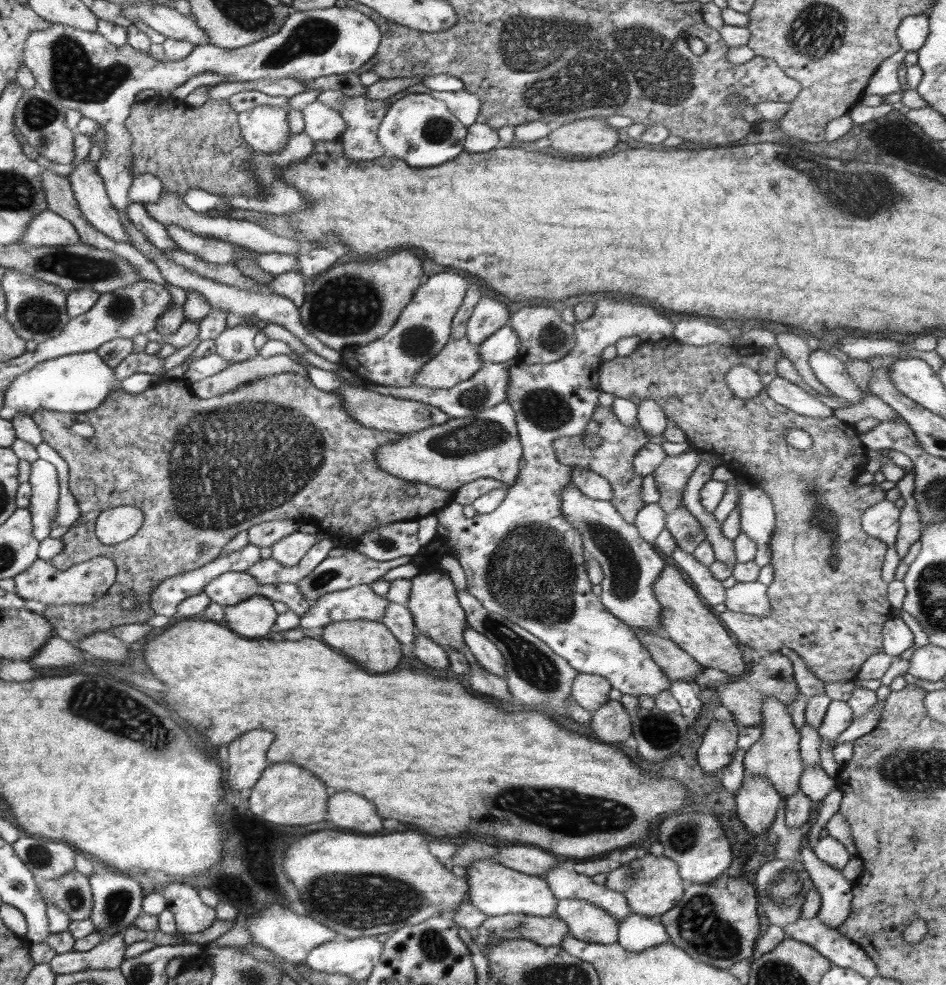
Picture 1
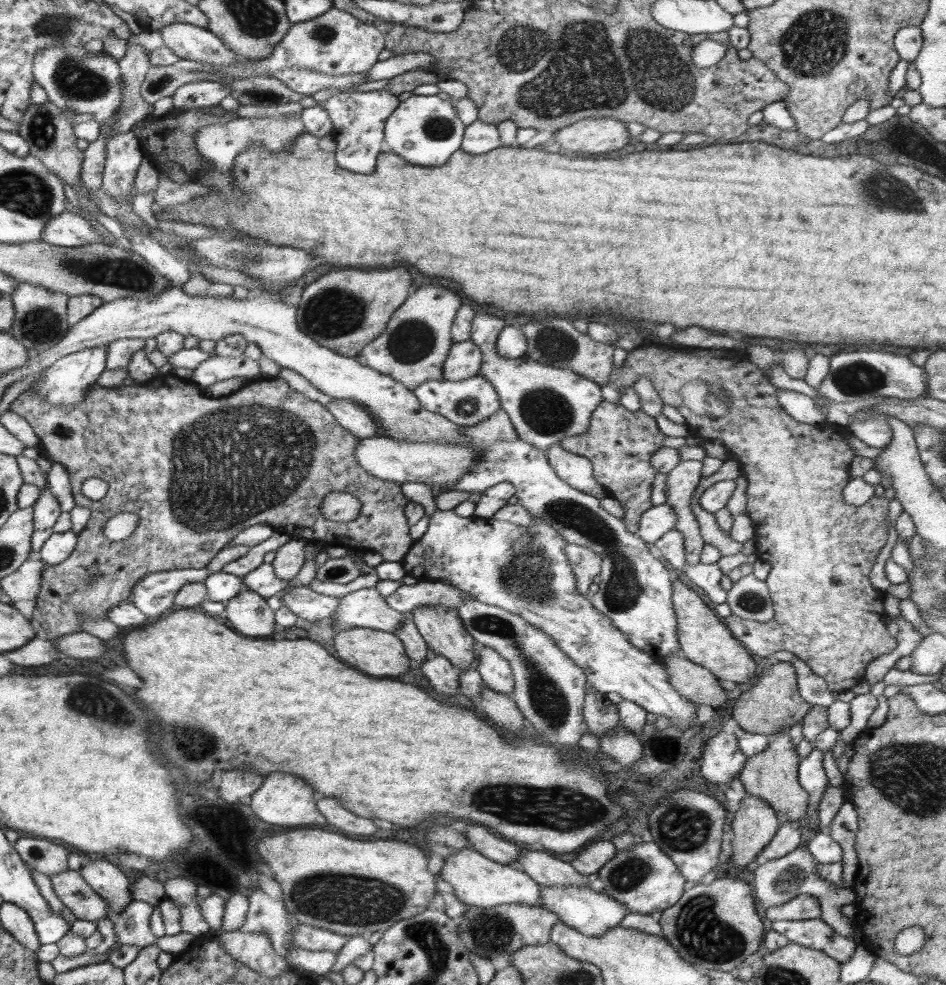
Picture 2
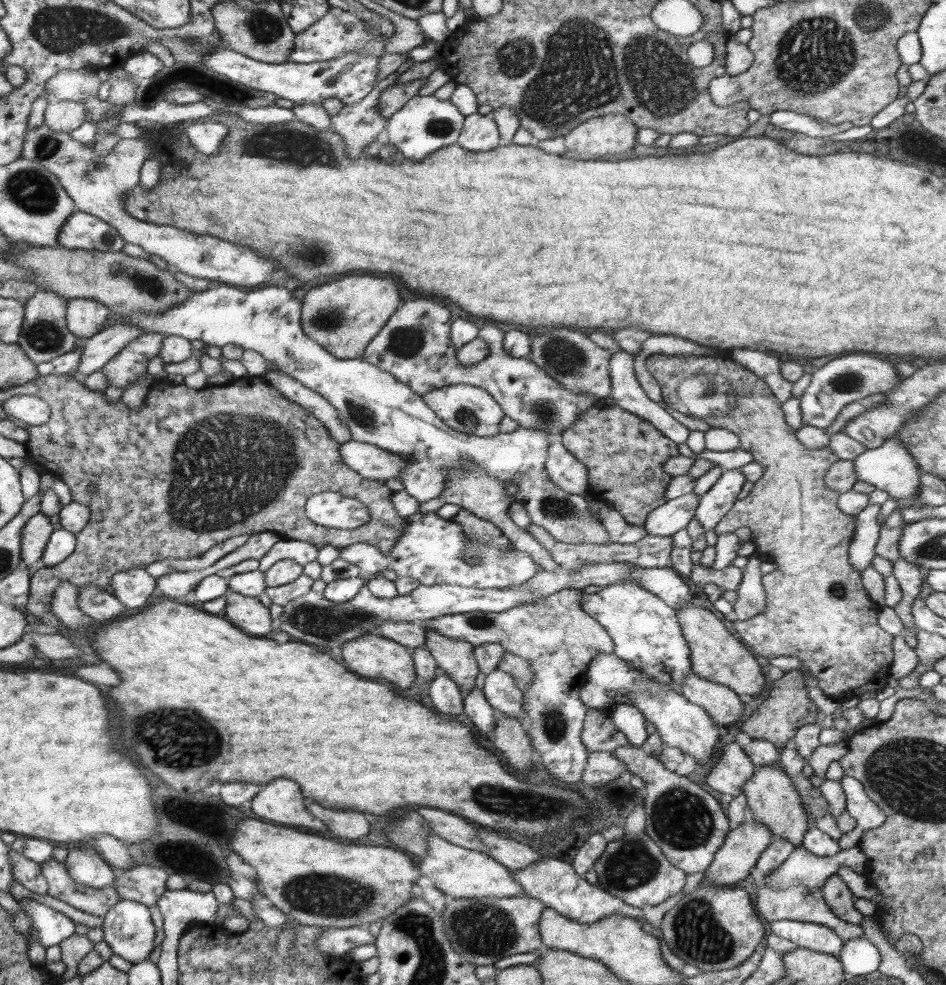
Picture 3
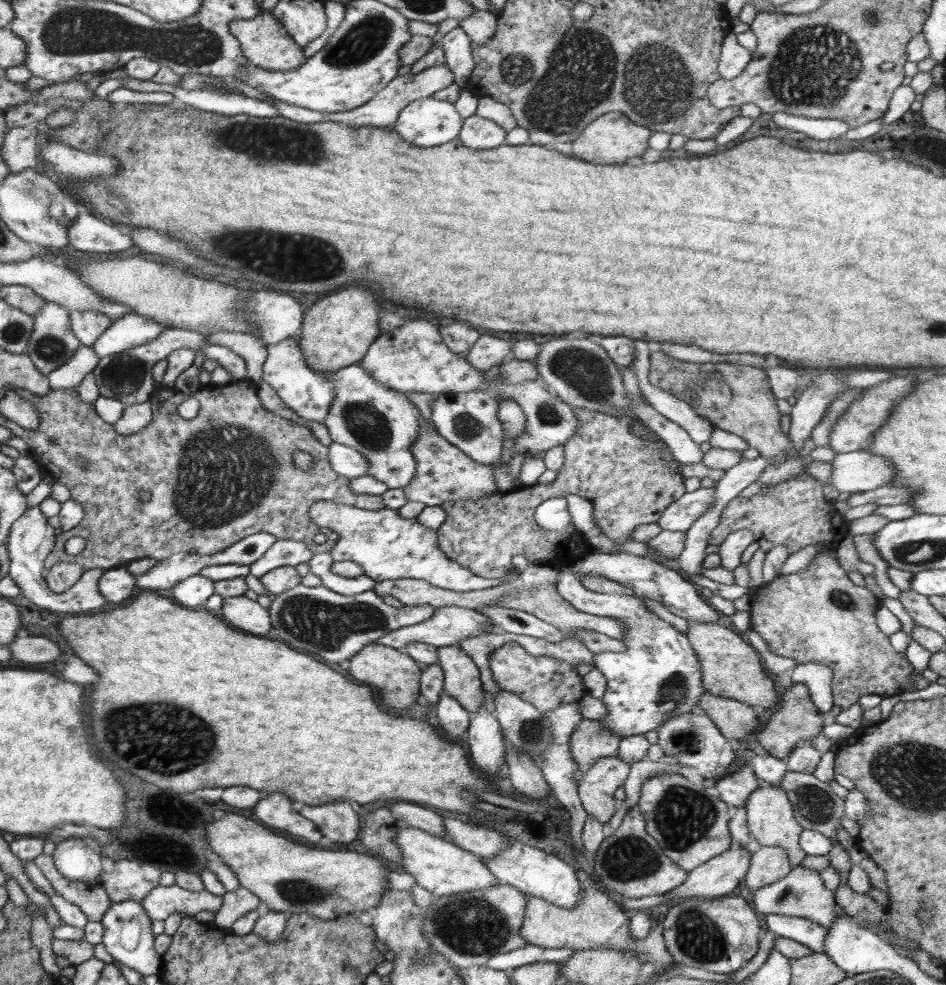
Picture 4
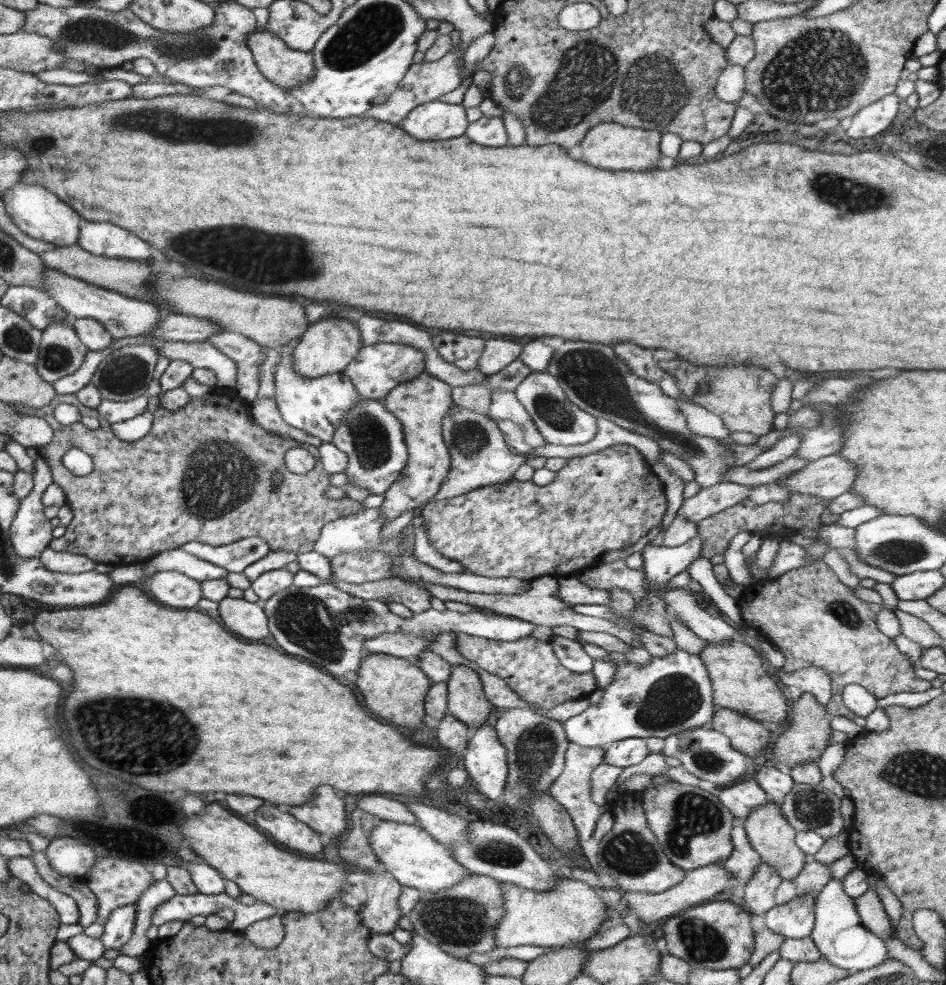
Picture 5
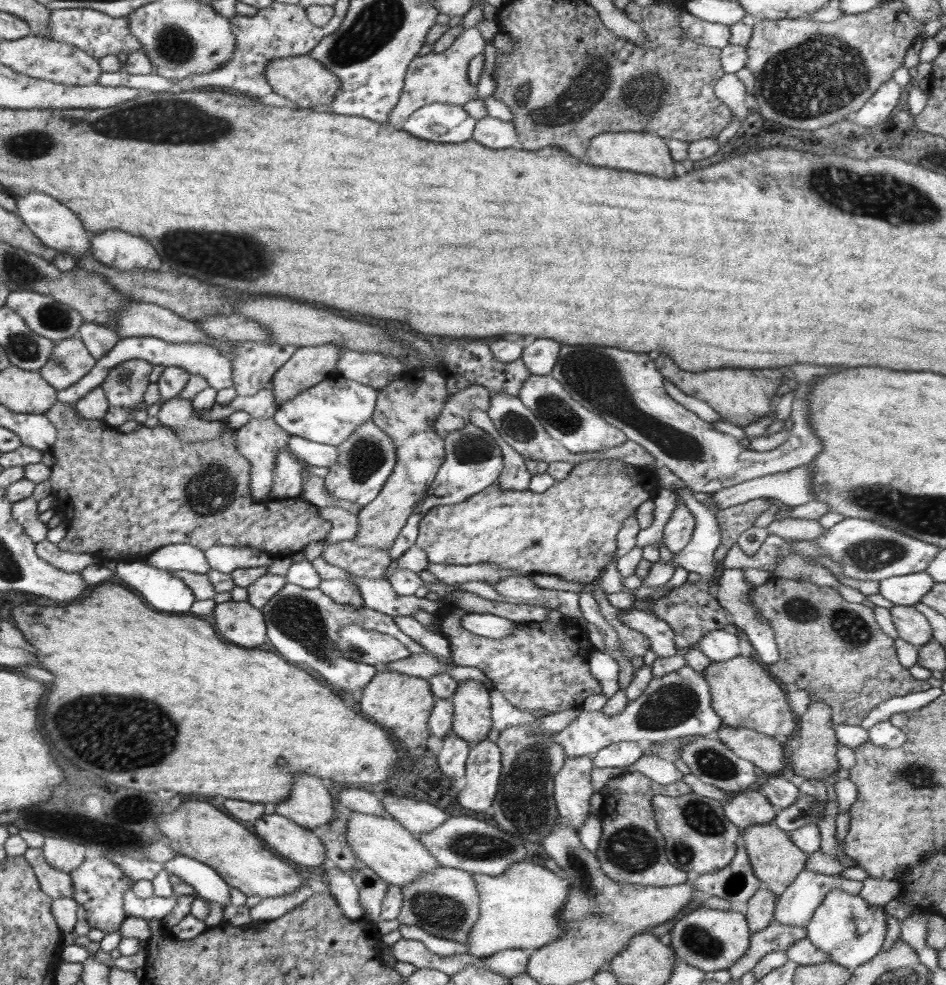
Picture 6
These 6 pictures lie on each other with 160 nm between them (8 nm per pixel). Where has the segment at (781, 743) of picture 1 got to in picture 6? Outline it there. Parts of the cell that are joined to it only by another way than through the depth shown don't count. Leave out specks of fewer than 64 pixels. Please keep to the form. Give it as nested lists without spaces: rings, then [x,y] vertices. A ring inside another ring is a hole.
[[[772,822],[755,824],[744,829],[743,839],[753,873],[761,882],[765,882],[767,889],[771,890],[777,897],[788,888],[788,885],[792,884],[800,871],[805,868],[809,855],[792,842],[788,832],[780,830]]]

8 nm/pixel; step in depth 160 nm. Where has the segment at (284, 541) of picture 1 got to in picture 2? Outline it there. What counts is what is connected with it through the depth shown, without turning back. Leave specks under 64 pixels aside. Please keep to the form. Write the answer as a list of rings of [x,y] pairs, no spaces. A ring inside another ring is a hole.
[[[292,536],[291,539],[281,546],[273,560],[273,569],[282,580],[294,578],[305,563],[305,546],[311,541],[301,536]]]

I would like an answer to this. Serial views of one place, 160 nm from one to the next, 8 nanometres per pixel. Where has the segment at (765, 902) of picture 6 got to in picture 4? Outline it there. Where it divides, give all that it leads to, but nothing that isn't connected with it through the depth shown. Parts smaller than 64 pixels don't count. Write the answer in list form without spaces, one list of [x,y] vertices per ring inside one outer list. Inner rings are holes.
[[[763,846],[752,854],[752,860],[743,881],[749,892],[756,892],[769,884],[782,880],[792,869],[786,848]]]

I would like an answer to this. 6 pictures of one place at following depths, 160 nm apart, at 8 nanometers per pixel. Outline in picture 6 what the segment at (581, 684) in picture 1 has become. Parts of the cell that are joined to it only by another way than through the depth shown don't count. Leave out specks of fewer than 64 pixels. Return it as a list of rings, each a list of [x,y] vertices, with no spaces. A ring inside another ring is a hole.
[[[584,756],[568,758],[553,776],[553,797],[560,816],[568,818],[576,828],[589,817],[590,798],[594,793],[591,772],[593,759]]]

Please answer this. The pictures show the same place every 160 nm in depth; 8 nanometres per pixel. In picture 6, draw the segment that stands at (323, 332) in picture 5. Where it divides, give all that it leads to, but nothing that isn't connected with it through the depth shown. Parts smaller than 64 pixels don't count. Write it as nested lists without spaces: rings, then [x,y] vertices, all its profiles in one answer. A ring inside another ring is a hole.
[[[337,344],[297,347],[271,381],[277,408],[334,375],[343,350]]]

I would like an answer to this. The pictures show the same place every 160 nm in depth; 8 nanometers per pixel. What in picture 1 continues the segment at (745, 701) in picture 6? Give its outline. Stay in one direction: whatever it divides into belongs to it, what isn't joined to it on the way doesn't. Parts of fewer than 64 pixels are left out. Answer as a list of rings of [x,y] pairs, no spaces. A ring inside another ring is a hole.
[[[668,562],[653,586],[655,597],[661,604],[662,633],[674,641],[684,652],[705,668],[716,668],[737,678],[746,670],[742,650],[738,649],[734,636],[718,620],[711,607],[684,580],[673,563]]]

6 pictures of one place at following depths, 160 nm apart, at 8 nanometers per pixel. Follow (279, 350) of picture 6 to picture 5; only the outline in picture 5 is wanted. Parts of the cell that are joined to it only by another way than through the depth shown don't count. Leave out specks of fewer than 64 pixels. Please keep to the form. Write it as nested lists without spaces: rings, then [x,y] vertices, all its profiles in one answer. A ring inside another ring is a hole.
[[[224,330],[220,334],[211,334],[204,341],[211,342],[236,363],[238,374],[234,389],[240,398],[251,404],[259,391],[258,371],[265,357],[265,347],[243,334]]]

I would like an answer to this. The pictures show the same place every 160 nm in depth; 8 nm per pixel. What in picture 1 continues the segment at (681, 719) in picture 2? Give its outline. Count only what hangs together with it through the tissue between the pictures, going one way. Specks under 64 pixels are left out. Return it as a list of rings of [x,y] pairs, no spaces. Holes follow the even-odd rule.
[[[604,298],[596,302],[596,309],[592,313],[592,317],[586,321],[576,321],[572,326],[575,328],[575,347],[572,352],[569,352],[564,358],[557,360],[555,363],[540,363],[540,364],[528,364],[522,363],[517,360],[507,361],[508,375],[510,375],[510,384],[508,384],[506,402],[514,409],[516,415],[517,431],[519,439],[522,445],[522,465],[514,484],[510,484],[506,489],[506,496],[503,498],[501,505],[492,513],[476,514],[472,517],[464,517],[461,512],[461,507],[457,502],[453,500],[448,503],[444,508],[441,508],[435,514],[437,516],[437,523],[442,524],[448,529],[448,535],[445,537],[438,537],[432,540],[429,545],[421,547],[418,556],[421,556],[421,562],[430,562],[439,564],[439,560],[443,556],[453,556],[458,560],[464,569],[467,580],[467,591],[480,601],[480,604],[490,612],[494,614],[505,616],[506,619],[515,622],[518,626],[522,627],[525,631],[531,632],[536,638],[543,640],[547,646],[552,649],[556,655],[565,658],[572,668],[575,668],[578,672],[584,672],[586,674],[598,674],[602,675],[606,680],[609,680],[610,686],[620,690],[622,694],[630,694],[630,696],[646,696],[654,697],[658,696],[662,690],[669,690],[671,682],[669,678],[662,672],[662,669],[652,660],[647,648],[639,641],[636,633],[627,625],[624,624],[619,618],[616,618],[608,609],[601,603],[600,597],[592,593],[591,582],[589,581],[590,573],[587,566],[587,552],[584,550],[583,542],[581,542],[580,533],[572,526],[562,515],[561,510],[561,490],[567,487],[571,482],[571,467],[560,464],[555,458],[555,450],[553,449],[553,442],[561,436],[580,436],[586,430],[589,420],[592,418],[595,408],[598,406],[598,395],[602,391],[599,386],[599,369],[602,363],[600,355],[606,346],[615,345],[618,340],[626,336],[637,336],[642,342],[645,341],[659,341],[665,339],[673,334],[675,329],[675,322],[672,322],[671,318],[667,318],[664,314],[656,312],[654,308],[648,308],[648,306],[638,306],[638,304],[632,304],[632,302],[617,302],[615,300],[608,300]]]

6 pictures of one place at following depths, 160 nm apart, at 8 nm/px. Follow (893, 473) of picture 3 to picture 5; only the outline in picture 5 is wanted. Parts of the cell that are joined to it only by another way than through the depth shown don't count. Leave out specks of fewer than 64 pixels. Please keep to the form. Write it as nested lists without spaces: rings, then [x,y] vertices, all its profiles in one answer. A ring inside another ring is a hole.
[[[837,453],[810,461],[780,485],[789,492],[819,496],[827,501],[850,491],[856,477],[856,465]]]

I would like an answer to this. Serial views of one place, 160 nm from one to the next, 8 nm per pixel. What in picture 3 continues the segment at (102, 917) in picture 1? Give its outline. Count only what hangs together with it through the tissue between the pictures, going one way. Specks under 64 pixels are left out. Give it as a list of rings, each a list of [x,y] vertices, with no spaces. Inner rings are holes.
[[[85,846],[69,849],[65,868],[72,880],[97,889],[110,886],[116,878],[111,866],[94,849]]]

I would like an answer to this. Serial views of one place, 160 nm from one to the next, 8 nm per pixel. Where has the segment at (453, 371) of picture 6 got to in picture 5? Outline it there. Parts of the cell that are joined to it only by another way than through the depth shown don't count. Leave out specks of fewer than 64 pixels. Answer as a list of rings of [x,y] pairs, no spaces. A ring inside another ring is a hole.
[[[440,332],[431,338],[435,350],[449,363],[462,371],[478,369],[485,340],[480,337],[460,336],[452,332]]]

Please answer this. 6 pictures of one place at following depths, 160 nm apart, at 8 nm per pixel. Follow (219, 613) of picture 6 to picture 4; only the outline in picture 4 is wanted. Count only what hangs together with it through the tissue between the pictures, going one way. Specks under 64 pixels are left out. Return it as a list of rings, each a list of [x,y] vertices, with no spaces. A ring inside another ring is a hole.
[[[245,595],[223,598],[223,615],[232,626],[257,637],[263,637],[273,629],[268,609]]]

